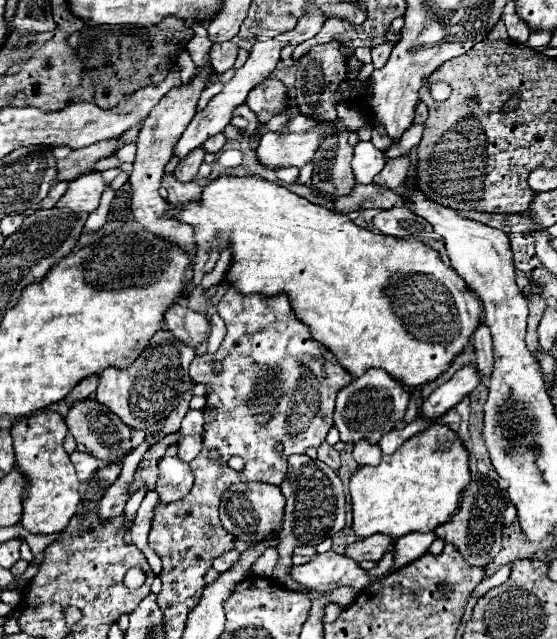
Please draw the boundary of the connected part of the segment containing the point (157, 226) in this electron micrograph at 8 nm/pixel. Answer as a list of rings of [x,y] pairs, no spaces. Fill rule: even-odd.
[[[211,64],[199,68],[199,74],[193,78],[191,84],[173,88],[165,98],[161,98],[161,102],[153,108],[153,112],[143,120],[143,126],[141,126],[141,132],[137,138],[137,160],[133,164],[133,174],[129,178],[131,212],[133,212],[135,220],[149,232],[163,236],[169,242],[179,244],[189,254],[195,254],[195,250],[197,250],[195,238],[193,238],[193,228],[189,228],[189,224],[181,224],[181,220],[169,216],[171,204],[165,198],[161,198],[159,188],[161,188],[161,178],[165,174],[165,166],[173,156],[173,146],[177,144],[177,138],[181,138],[187,124],[193,120],[193,116],[197,112],[197,100],[205,88],[205,82],[209,82],[209,76],[211,76]]]

